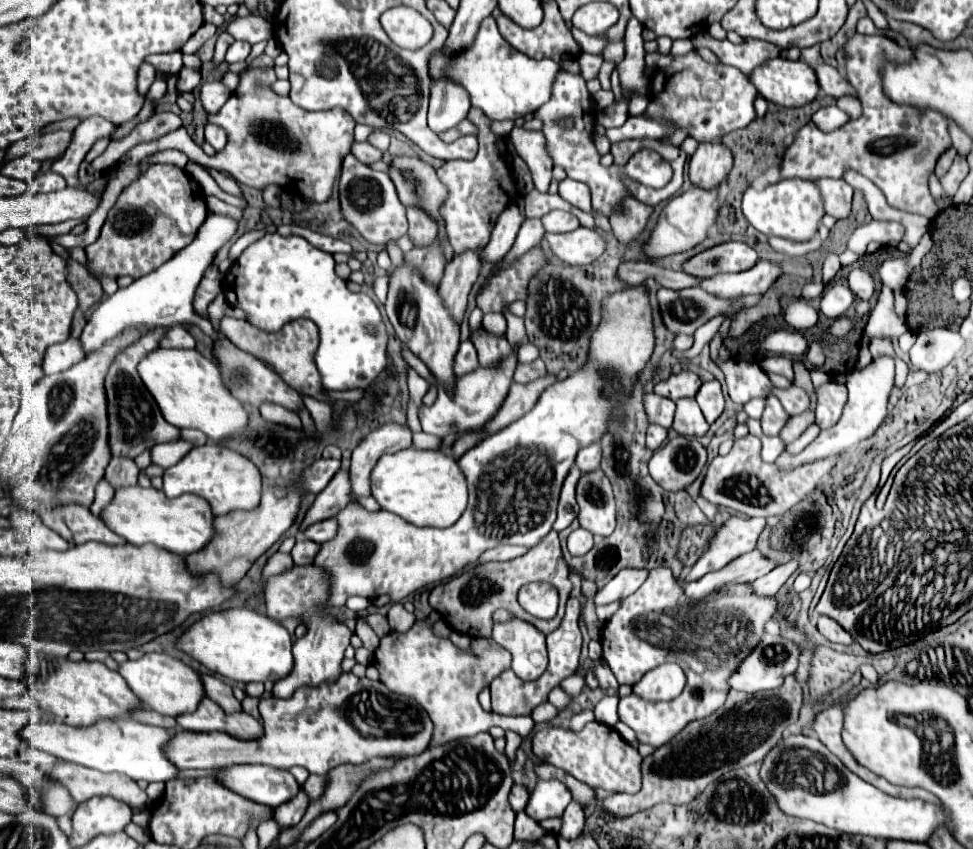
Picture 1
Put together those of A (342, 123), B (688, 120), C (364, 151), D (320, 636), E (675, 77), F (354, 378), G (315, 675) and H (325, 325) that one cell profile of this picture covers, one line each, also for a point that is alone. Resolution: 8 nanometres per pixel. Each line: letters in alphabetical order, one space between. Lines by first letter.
A
B E
C
D G
F H

